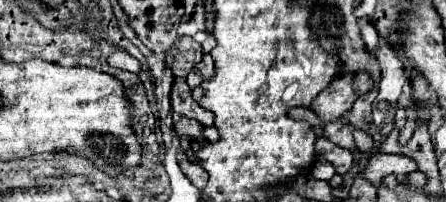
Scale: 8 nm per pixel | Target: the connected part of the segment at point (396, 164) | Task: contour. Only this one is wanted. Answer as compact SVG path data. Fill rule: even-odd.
M373 153L367 163L365 163L365 169L361 173L361 177L369 179L371 183L379 185L381 179L389 173L395 173L395 175L405 175L405 173L411 173L411 171L417 171L417 165L407 159L405 155L387 155L387 153Z

